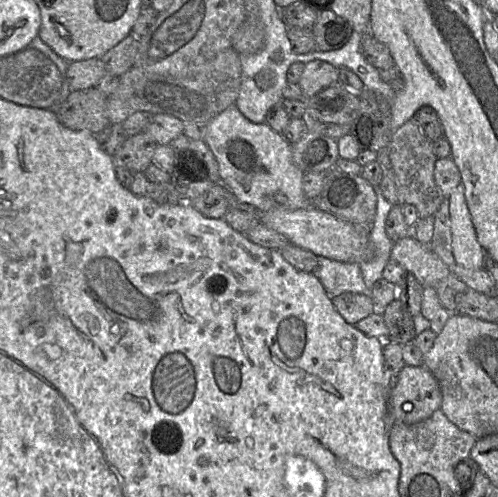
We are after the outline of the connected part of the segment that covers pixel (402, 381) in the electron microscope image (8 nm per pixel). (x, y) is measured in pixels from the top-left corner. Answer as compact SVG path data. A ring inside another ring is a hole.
M405 365L400 371L396 385L389 392L389 403L396 421L415 424L429 418L440 409L442 393L433 374L424 366Z

